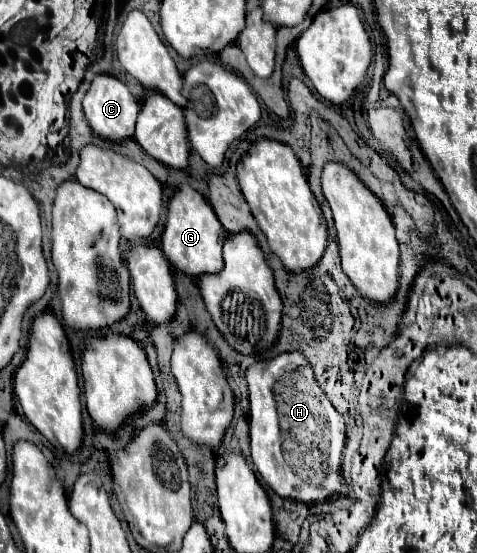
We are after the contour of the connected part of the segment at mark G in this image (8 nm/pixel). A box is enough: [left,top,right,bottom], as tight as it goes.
[162,183,226,277]

